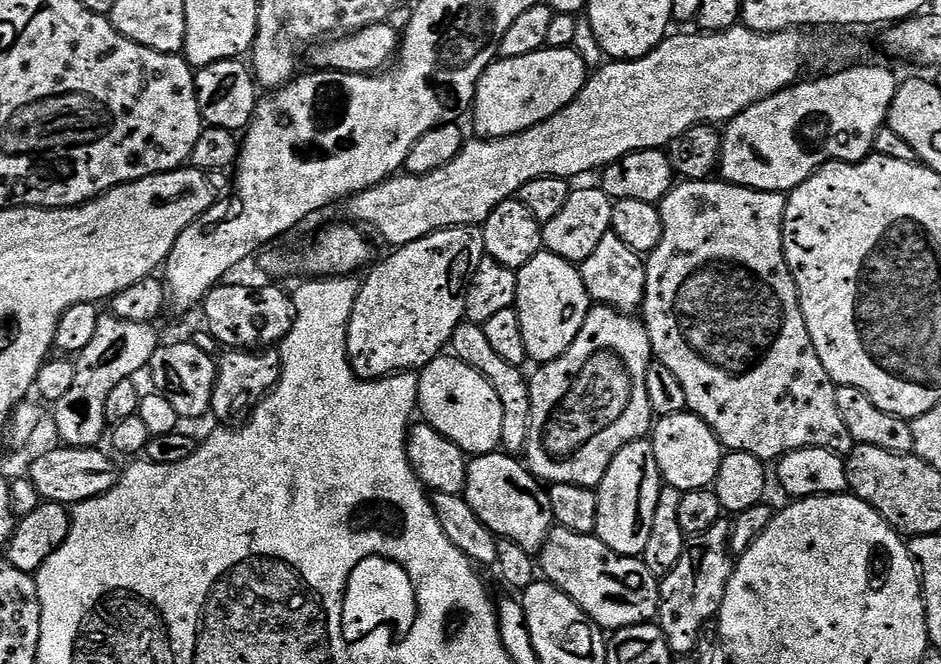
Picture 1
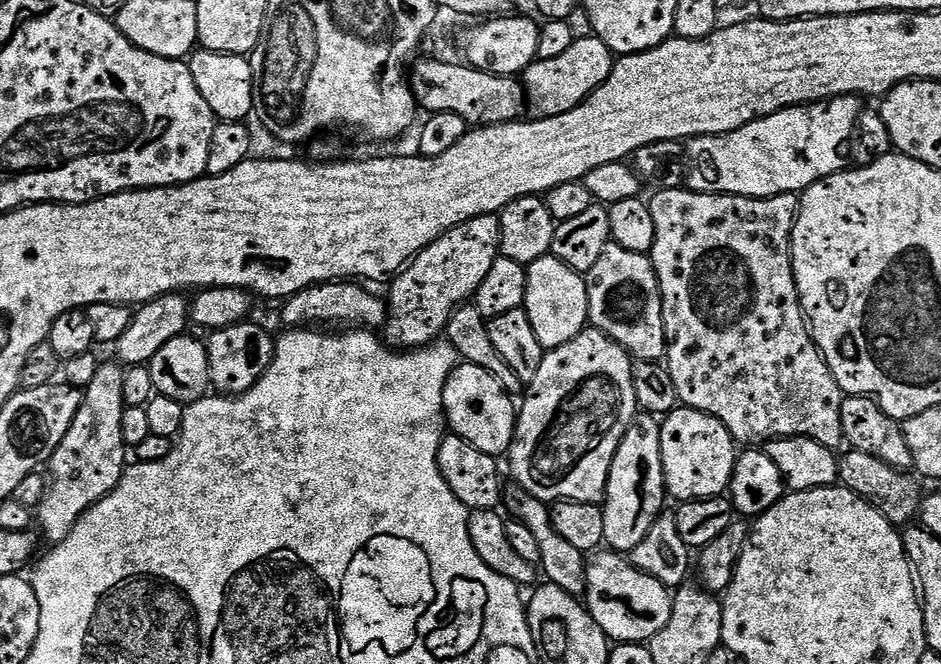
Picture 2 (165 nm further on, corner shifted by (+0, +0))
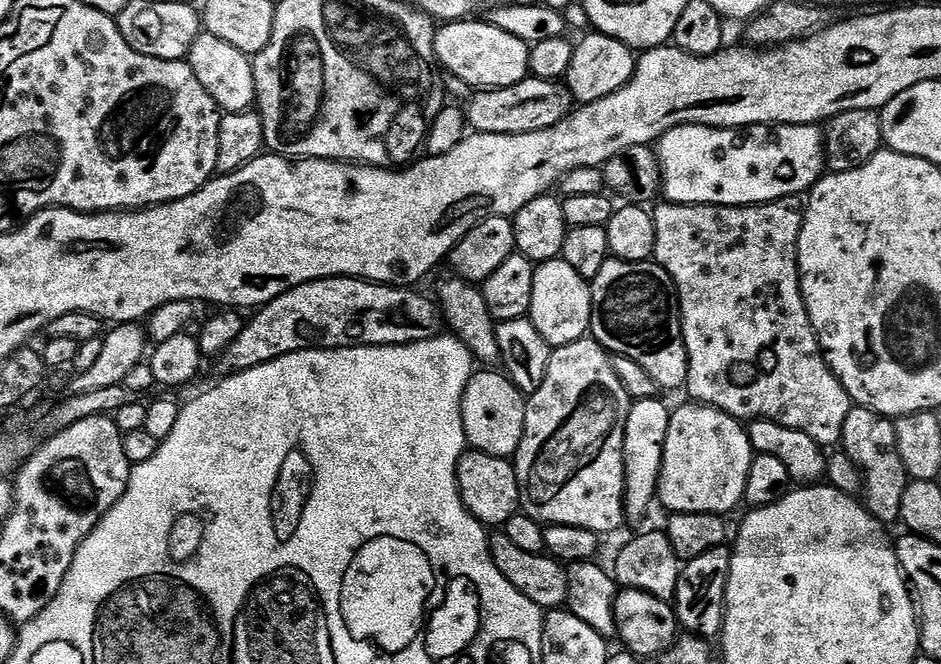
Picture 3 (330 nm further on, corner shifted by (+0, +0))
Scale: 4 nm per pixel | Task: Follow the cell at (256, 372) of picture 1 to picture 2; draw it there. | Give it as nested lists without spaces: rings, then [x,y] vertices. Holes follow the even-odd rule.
[[[241,322],[229,328],[209,331],[206,347],[208,349],[208,383],[213,393],[222,396],[241,396],[250,390],[266,374],[276,353],[276,340],[260,324]]]

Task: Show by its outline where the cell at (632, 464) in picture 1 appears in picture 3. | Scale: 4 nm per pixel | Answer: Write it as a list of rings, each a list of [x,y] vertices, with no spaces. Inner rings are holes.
[[[660,398],[635,401],[628,409],[624,427],[624,506],[629,517],[640,516],[658,496],[666,430],[670,430],[670,408]]]

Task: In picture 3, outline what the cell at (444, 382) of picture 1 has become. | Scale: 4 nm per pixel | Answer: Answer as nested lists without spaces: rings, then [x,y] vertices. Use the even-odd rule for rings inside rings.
[[[473,371],[462,398],[462,422],[465,441],[475,451],[491,456],[515,457],[526,426],[525,393],[519,392],[503,371]]]

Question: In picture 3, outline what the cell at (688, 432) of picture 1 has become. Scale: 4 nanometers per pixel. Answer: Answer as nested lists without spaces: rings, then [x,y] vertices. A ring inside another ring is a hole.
[[[699,402],[687,403],[672,412],[670,430],[666,430],[658,485],[659,503],[664,503],[669,513],[729,514],[741,507],[752,465],[754,453],[747,427],[722,410]]]

